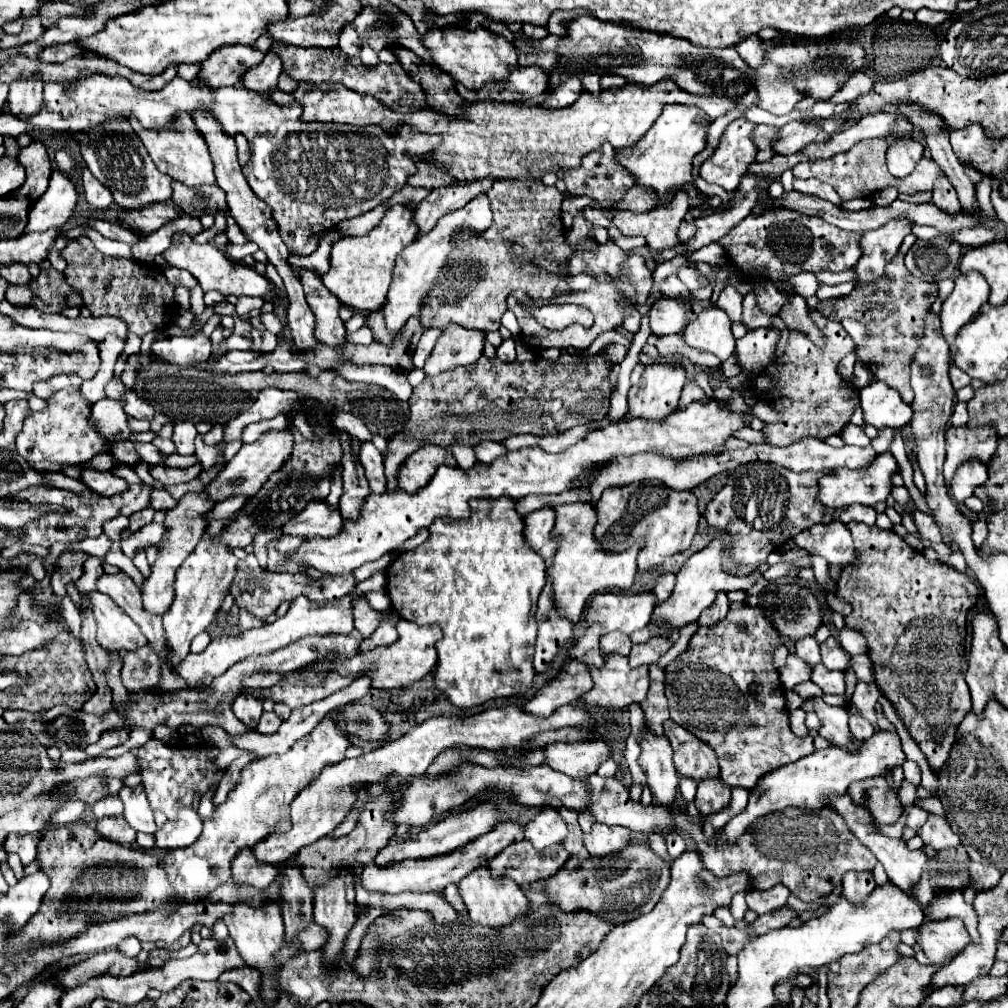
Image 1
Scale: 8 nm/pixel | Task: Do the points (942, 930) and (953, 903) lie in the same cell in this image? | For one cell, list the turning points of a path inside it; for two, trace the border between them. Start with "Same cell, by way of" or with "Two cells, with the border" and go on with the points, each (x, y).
Two cells, with the border (925, 920), (944, 921), (945, 919), (950, 918), (960, 919), (965, 924), (965, 929), (967, 929), (967, 931), (969, 932), (972, 942)

